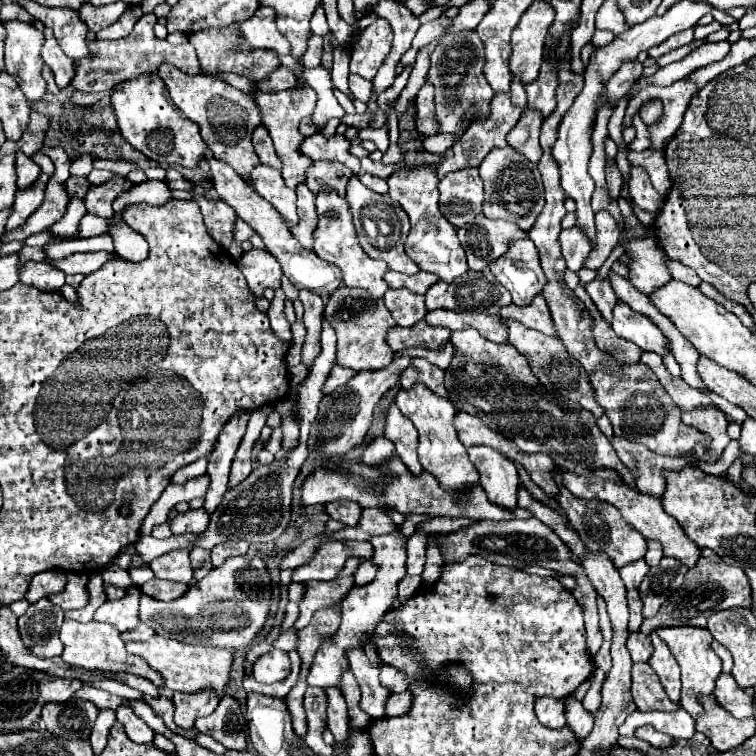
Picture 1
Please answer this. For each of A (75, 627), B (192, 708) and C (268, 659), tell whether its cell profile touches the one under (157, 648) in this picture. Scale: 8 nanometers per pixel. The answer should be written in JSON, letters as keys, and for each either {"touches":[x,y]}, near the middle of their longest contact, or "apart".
{"A":{"touches":[146,662]},"B":{"touches":[198,691]},"C":"apart"}

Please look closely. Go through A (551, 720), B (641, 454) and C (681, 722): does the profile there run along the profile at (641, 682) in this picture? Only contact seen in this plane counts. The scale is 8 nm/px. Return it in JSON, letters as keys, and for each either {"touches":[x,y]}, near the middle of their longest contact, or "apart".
{"A":"apart","B":"apart","C":{"touches":[658,710]}}

